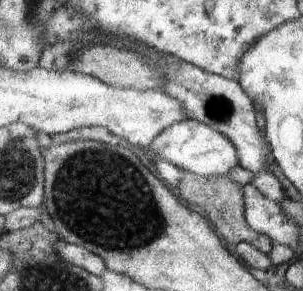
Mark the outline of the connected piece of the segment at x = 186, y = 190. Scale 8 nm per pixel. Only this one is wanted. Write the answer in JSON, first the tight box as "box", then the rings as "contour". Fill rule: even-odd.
{"box":[179,171,275,255],"contour":[[[183,171],[179,192],[186,202],[200,206],[207,212],[210,222],[214,224],[213,228],[220,232],[220,236],[228,244],[247,242],[264,254],[269,255],[275,246],[274,241],[268,235],[259,233],[248,224],[242,187],[242,185],[235,184],[223,175],[205,177],[190,171]]]}

